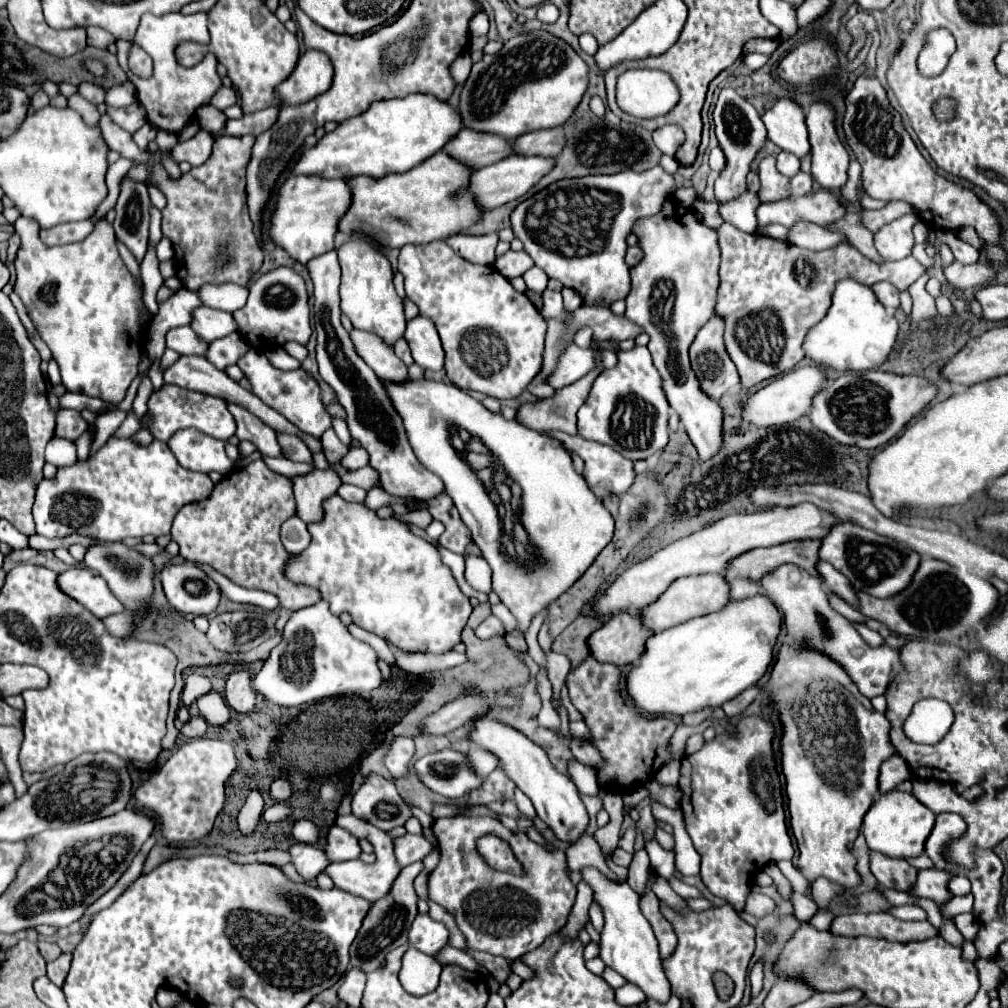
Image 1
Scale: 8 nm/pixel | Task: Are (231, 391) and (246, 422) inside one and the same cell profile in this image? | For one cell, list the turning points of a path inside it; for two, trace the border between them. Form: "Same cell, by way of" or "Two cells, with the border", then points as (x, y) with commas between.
Two cells, with the border (228, 403), (238, 404), (246, 408), (247, 412), (251, 412), (251, 414), (259, 417), (263, 424), (272, 428), (272, 431), (276, 433)

